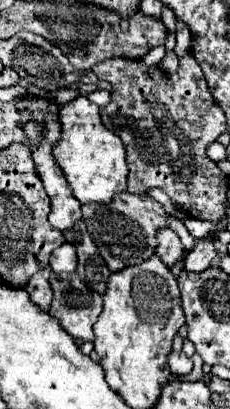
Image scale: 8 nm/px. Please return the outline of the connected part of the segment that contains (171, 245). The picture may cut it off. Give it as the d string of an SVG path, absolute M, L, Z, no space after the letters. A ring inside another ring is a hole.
M162 228L162 232L158 232L156 254L162 258L162 262L168 268L172 268L178 262L184 262L184 246L182 246L180 238L176 236L176 232L172 232L170 228Z

